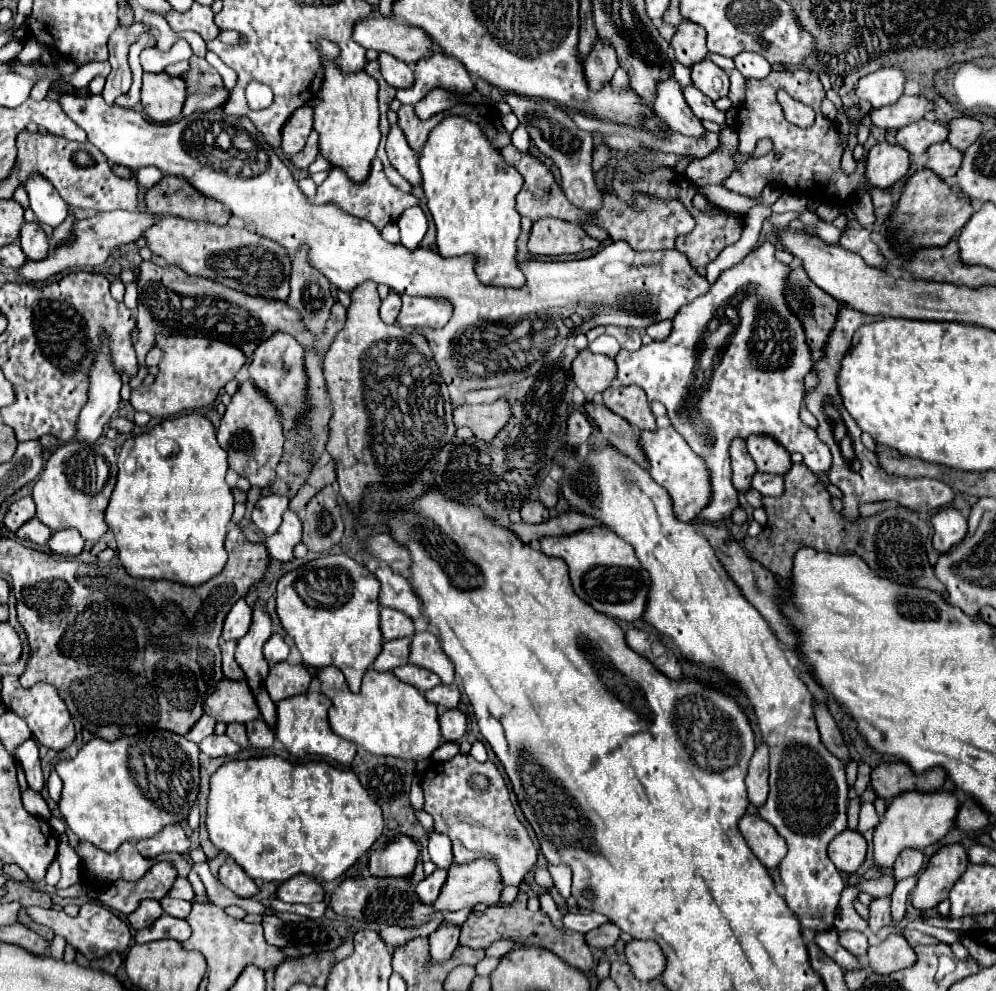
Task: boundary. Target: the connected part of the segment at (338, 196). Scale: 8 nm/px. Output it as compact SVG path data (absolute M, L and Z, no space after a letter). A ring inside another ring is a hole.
M374 160L372 162L372 170L370 170L370 176L364 184L354 184L352 180L348 180L348 176L340 170L340 168L332 168L328 178L318 186L318 192L314 196L314 202L316 204L326 204L326 202L336 202L342 210L346 210L348 214L352 216L358 216L358 218L364 218L364 220L370 220L378 230L382 230L386 224L390 222L396 222L400 218L400 214L410 208L410 206L416 206L418 200L412 196L412 194L406 194L402 192L400 188L396 188L384 174L382 170L382 162L380 160Z

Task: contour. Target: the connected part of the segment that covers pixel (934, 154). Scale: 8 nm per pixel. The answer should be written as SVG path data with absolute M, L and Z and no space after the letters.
M948 142L932 144L926 154L928 154L928 160L926 160L924 168L932 170L940 178L954 176L956 170L960 168L960 150L952 148Z

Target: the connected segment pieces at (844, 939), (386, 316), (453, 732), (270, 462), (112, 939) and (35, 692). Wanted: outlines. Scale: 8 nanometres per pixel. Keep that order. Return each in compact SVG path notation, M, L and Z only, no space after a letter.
M838 932L840 936L840 944L852 952L854 956L866 956L868 950L868 940L866 934L858 934L858 932Z
M390 292L380 304L380 318L386 324L396 324L398 312L400 312L400 296L396 292Z
M458 708L444 710L438 720L440 720L440 730L442 730L444 740L458 742L464 736L464 732L466 732L466 714L462 710L458 710Z
M252 380L240 382L238 392L232 396L232 402L226 406L226 414L222 416L218 428L218 444L226 450L230 468L244 476L252 486L270 486L276 476L276 466L282 458L284 434L282 434L282 418L280 410L268 400L262 390L256 390Z
M86 902L80 908L80 914L76 918L66 916L64 912L56 912L56 910L44 910L44 908L28 908L28 916L34 922L40 922L48 928L54 930L54 934L60 934L66 938L68 944L72 944L76 950L80 950L88 960L94 958L102 958L108 952L124 952L130 946L130 928L124 920L120 920L110 908L98 904L98 902Z
M4 676L2 678L2 704L6 706L6 710L14 712L16 716L24 718L28 728L32 730L32 736L44 744L50 750L62 752L66 750L72 742L74 742L74 724L72 724L72 716L64 704L64 700L58 696L58 690L52 684L46 682L38 682L32 688L22 688L18 684L16 676Z

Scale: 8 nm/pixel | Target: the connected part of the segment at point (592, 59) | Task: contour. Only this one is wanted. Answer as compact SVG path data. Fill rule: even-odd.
M598 40L590 56L584 60L584 74L588 80L588 88L600 90L612 80L616 70L618 70L616 52L612 52L612 46L608 46L608 42Z

